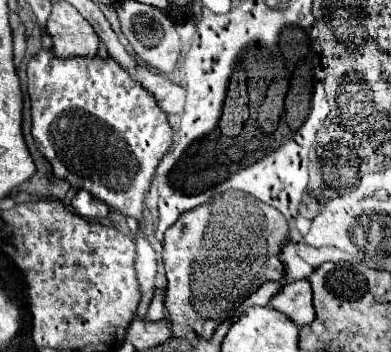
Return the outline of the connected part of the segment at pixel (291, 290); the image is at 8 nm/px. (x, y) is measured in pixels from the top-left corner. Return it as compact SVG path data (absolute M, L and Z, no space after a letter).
M305 279L283 285L281 291L271 299L269 305L273 309L285 313L299 327L303 327L315 319L313 299L311 299L311 283Z

